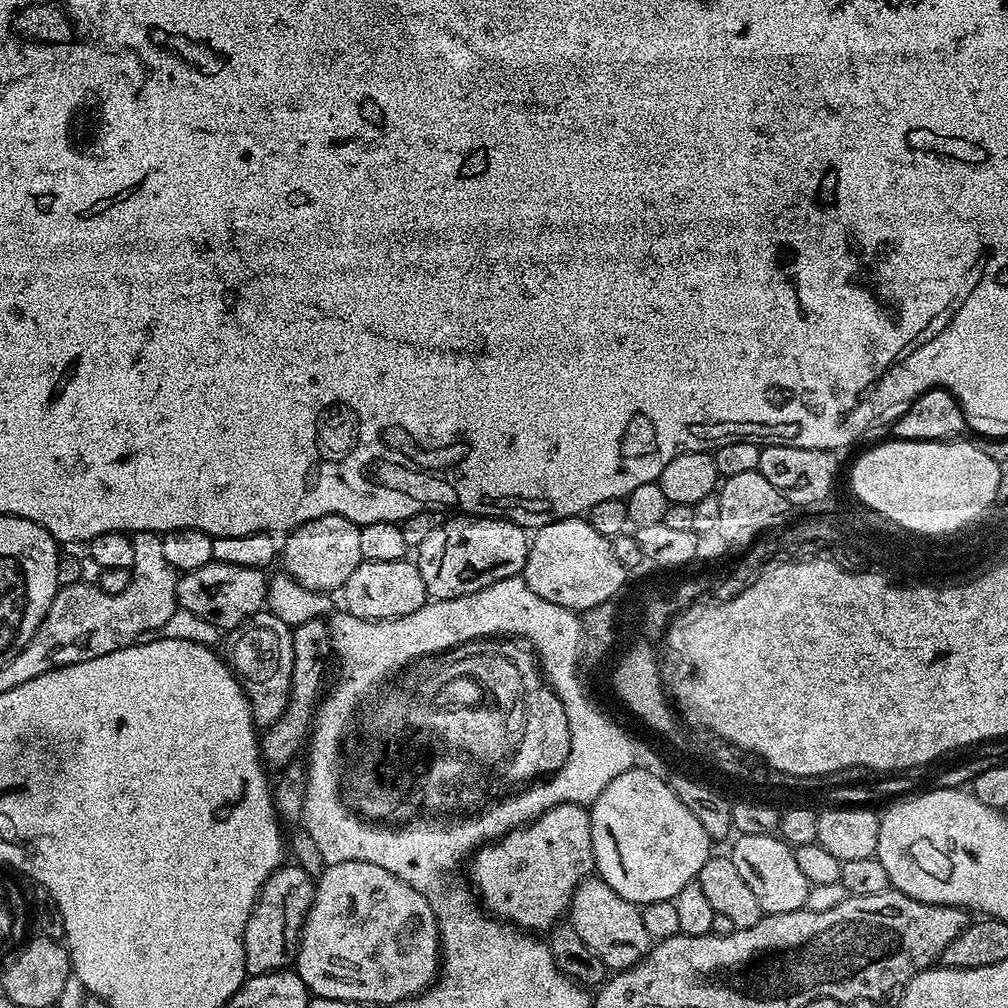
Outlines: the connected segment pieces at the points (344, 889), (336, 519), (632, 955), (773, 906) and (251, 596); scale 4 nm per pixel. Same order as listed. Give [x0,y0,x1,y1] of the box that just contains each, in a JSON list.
[[294,860,441,1006],[282,516,362,594],[570,878,650,969],[730,835,808,914],[176,560,269,630]]

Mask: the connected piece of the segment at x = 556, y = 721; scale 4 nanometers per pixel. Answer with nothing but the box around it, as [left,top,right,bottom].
[500,646,570,782]

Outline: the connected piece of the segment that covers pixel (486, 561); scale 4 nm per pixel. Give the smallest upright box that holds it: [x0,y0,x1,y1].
[414,514,530,600]

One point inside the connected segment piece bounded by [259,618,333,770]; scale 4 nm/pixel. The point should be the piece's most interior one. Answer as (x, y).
(287, 736)

